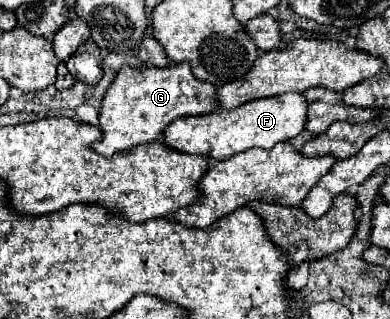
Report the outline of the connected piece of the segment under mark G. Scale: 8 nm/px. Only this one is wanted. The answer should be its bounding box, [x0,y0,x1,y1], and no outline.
[92,64,220,158]

